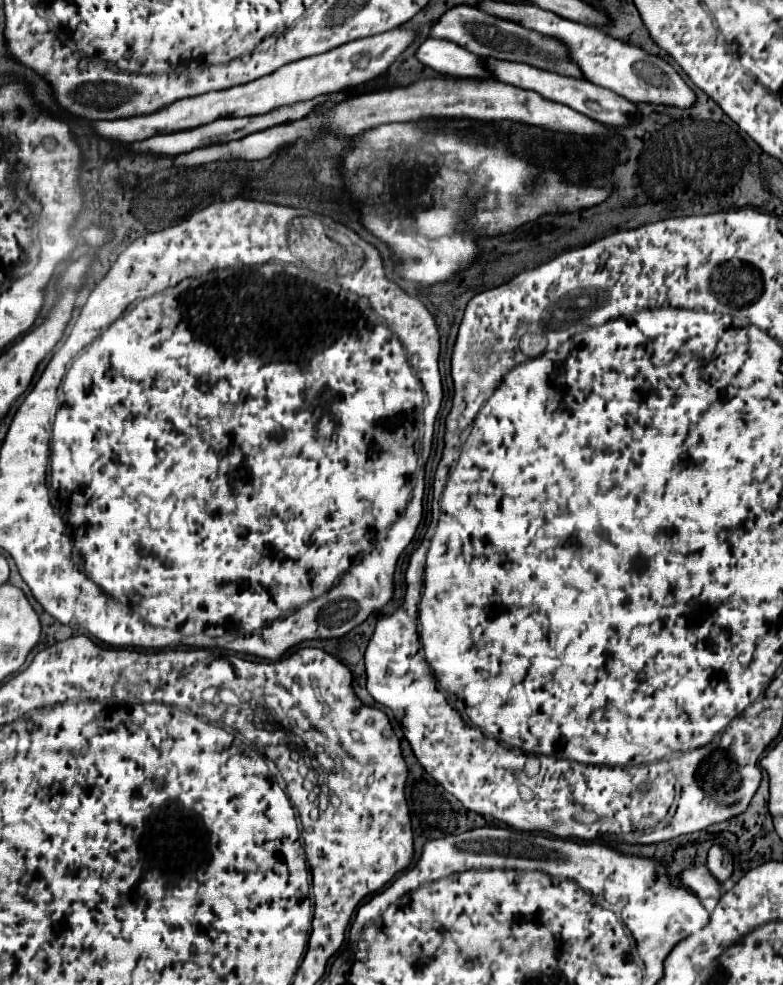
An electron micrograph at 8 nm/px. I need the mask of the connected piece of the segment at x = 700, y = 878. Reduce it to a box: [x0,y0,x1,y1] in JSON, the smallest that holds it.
[677,865,721,899]

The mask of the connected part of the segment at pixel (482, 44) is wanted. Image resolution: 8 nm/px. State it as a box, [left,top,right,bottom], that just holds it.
[429,5,581,77]

